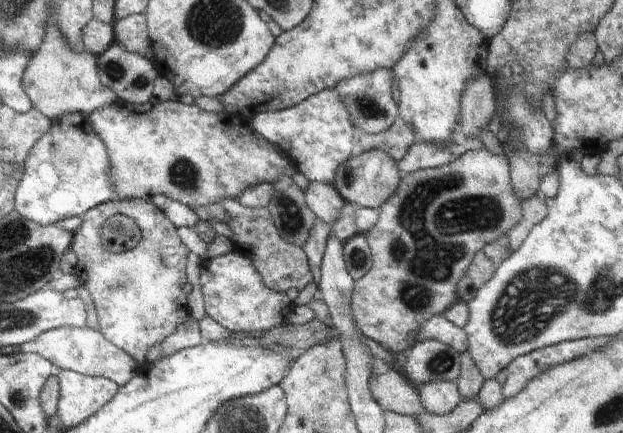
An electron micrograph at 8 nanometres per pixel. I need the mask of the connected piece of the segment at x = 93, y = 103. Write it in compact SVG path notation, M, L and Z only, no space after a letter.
M55 19L48 21L48 27L45 30L42 42L39 47L32 53L24 74L22 75L21 87L27 94L27 97L33 104L33 109L41 112L48 120L54 120L61 114L82 113L89 116L94 111L107 108L114 104L125 103L117 97L108 87L105 87L99 79L96 56L87 50L74 50L62 36Z

